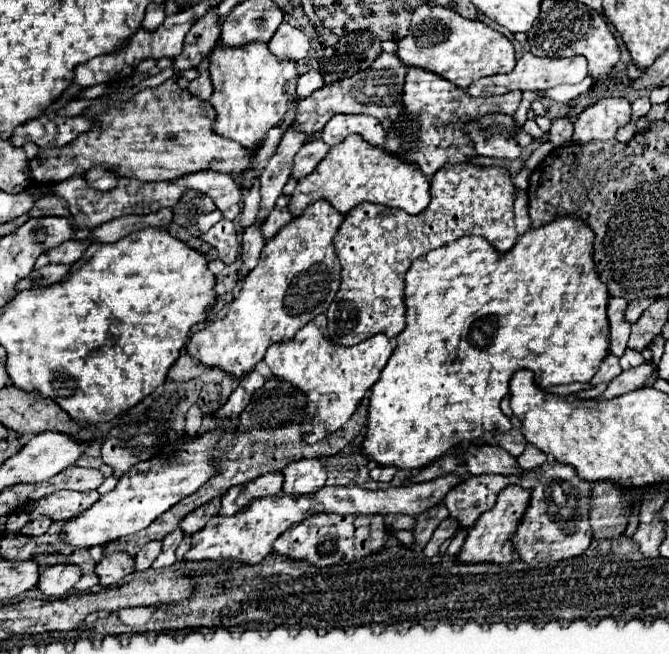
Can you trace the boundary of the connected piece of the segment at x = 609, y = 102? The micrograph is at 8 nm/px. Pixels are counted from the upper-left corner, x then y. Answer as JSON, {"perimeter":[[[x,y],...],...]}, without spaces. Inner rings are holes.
{"perimeter":[[[602,99],[578,115],[574,123],[574,141],[608,141],[616,135],[620,127],[624,127],[630,121],[630,117],[632,109],[626,99]]]}

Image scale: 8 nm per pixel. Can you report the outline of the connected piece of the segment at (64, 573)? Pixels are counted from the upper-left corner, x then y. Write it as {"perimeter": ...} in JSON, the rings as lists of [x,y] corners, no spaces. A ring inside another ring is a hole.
{"perimeter":[[[52,565],[40,571],[36,587],[48,597],[62,597],[74,587],[80,575],[82,573],[76,565]]]}

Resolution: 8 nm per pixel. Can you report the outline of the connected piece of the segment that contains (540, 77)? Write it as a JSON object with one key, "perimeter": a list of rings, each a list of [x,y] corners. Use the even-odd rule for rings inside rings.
{"perimeter":[[[524,53],[518,61],[516,67],[506,73],[506,75],[494,75],[494,77],[484,77],[474,81],[466,93],[474,97],[490,97],[498,95],[500,91],[546,91],[550,87],[556,87],[560,83],[580,83],[588,75],[588,63],[584,57],[570,57],[570,59],[550,59],[550,57],[536,57],[532,53]]]}

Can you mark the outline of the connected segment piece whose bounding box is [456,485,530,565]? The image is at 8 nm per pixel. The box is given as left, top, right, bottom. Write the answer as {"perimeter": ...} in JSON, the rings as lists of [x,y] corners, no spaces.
{"perimeter":[[[518,485],[506,487],[498,495],[496,505],[490,511],[482,513],[480,519],[476,521],[476,525],[472,529],[468,529],[466,541],[460,549],[460,553],[456,555],[456,561],[458,563],[494,563],[494,565],[506,565],[506,563],[514,561],[516,555],[514,555],[510,539],[512,539],[518,523],[522,521],[522,515],[528,507],[528,501],[530,501],[530,491],[526,491]]]}

